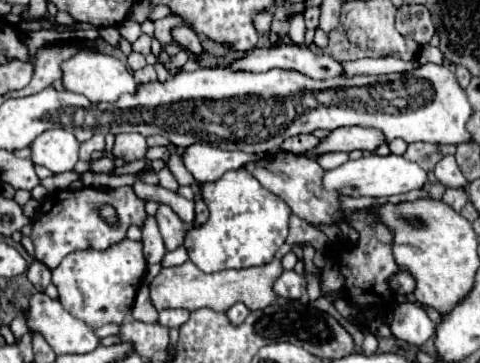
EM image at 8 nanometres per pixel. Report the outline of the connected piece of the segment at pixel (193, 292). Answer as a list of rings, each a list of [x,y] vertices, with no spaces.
[[[273,259],[267,265],[261,267],[247,267],[247,269],[225,269],[217,273],[203,273],[197,269],[195,263],[187,261],[179,267],[165,267],[161,273],[151,281],[149,285],[149,295],[153,307],[159,309],[169,309],[169,307],[181,307],[187,311],[195,311],[201,307],[209,307],[213,311],[227,311],[231,305],[237,301],[243,301],[251,311],[263,309],[271,305],[277,297],[273,293],[273,281],[283,273],[281,261]]]

